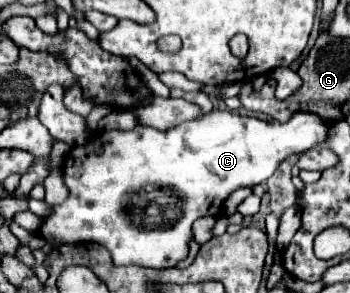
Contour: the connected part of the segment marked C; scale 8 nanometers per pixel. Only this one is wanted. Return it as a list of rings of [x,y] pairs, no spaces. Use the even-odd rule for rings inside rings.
[[[210,111],[208,115],[184,121],[166,131],[152,131],[152,127],[138,125],[132,131],[96,133],[88,145],[70,149],[62,165],[68,199],[54,205],[52,215],[44,217],[40,237],[52,247],[62,243],[94,241],[110,251],[114,265],[142,265],[154,269],[174,267],[188,255],[192,223],[198,217],[216,217],[224,199],[234,189],[264,183],[290,155],[300,155],[302,151],[326,143],[332,125],[334,121],[318,119],[318,115],[308,111],[294,113],[286,123],[262,121],[258,117],[246,117],[232,111]]]

